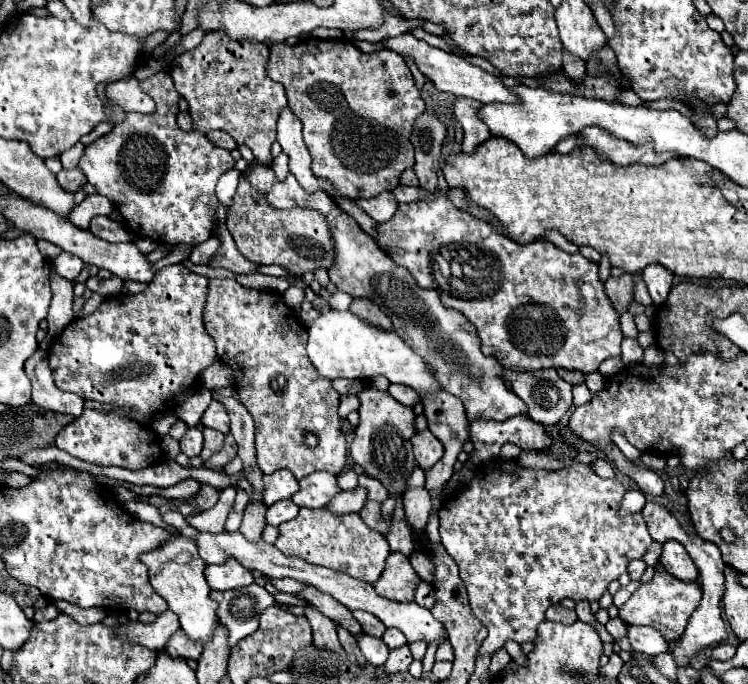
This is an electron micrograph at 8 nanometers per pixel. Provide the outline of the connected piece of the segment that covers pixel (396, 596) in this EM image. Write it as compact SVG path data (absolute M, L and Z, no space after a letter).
M398 552L390 554L382 576L374 582L374 588L380 596L396 602L412 602L414 590L420 582L420 576L410 566L410 560Z

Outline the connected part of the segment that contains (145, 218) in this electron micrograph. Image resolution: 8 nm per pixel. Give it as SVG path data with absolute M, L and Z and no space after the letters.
M154 74L142 80L140 84L142 90L154 98L156 112L128 114L124 122L112 128L110 134L86 146L78 168L96 188L96 194L106 196L116 206L116 210L122 214L122 220L132 234L148 236L156 242L172 244L172 246L176 244L196 246L214 234L212 228L214 228L216 204L218 204L214 188L218 178L230 168L234 168L234 158L230 156L228 150L210 144L210 140L202 132L198 130L184 132L178 128L176 114L178 114L180 94L172 84L170 74Z

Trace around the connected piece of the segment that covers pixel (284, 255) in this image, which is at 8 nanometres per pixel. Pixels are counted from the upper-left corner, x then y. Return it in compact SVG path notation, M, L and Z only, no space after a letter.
M240 178L238 190L228 210L228 230L238 250L256 264L278 264L290 270L294 276L302 276L308 270L330 268L334 262L334 244L328 234L326 218L320 212L308 208L276 210L266 204L262 192L252 188Z

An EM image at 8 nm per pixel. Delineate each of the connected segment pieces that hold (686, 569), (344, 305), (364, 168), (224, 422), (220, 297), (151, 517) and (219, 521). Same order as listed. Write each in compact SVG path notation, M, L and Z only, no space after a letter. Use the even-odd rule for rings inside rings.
M674 540L664 542L660 564L666 568L666 572L676 576L678 580L684 580L684 582L698 580L698 568L694 566L686 548L680 542L674 542Z
M340 290L330 294L330 300L328 300L330 308L334 308L334 310L348 310L350 302L352 302L352 296L346 292L340 292Z
M308 38L308 40L298 42L296 46L288 46L288 44L274 44L274 46L270 46L268 76L274 82L280 82L284 86L288 104L290 104L292 112L298 116L298 120L304 126L304 144L306 144L306 148L308 148L308 152L312 156L312 172L314 172L314 176L330 182L336 194L356 200L356 198L374 198L374 196L378 196L382 192L392 192L400 184L400 174L406 168L414 166L414 148L410 146L410 134L412 134L412 124L414 124L416 116L422 114L426 110L426 106L424 106L424 100L420 98L420 90L414 84L412 72L408 70L406 62L404 62L404 58L400 54L396 54L392 50L380 50L380 52L374 52L374 54L364 54L346 38L342 38L342 40Z
M212 400L210 406L206 408L204 416L202 416L202 424L208 426L208 428L214 428L214 430L220 430L222 434L228 434L228 426L230 426L230 420L228 420L228 414L224 410L224 406L218 402L218 400Z
M214 278L208 290L204 326L216 342L220 362L234 370L240 402L256 422L258 468L264 474L286 468L296 480L318 470L340 474L348 458L338 416L340 394L310 364L304 350L308 332L296 314L282 302L282 296L244 288L236 280ZM288 428L290 450L284 450Z
M130 500L130 502L126 502L126 510L128 510L132 516L136 516L138 520L152 522L152 524L156 524L156 526L162 526L162 528L170 530L170 532L176 532L172 526L166 526L166 524L160 520L160 512L158 512L152 504L146 504L146 502L134 502L134 500Z
M230 486L226 490L222 490L222 496L218 500L218 504L210 510L204 510L200 514L194 516L186 516L186 520L190 522L190 526L204 530L204 532L222 532L224 530L224 522L228 516L228 510L232 508L236 498L236 490Z

